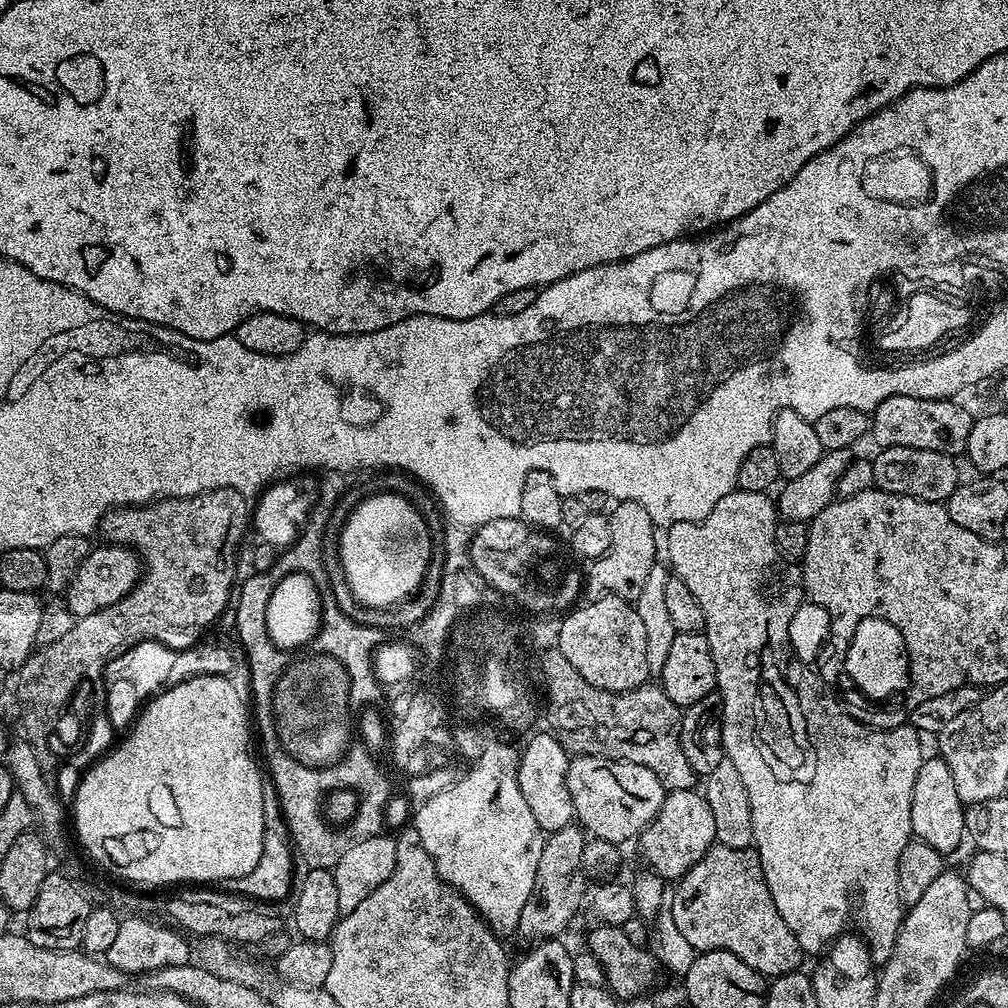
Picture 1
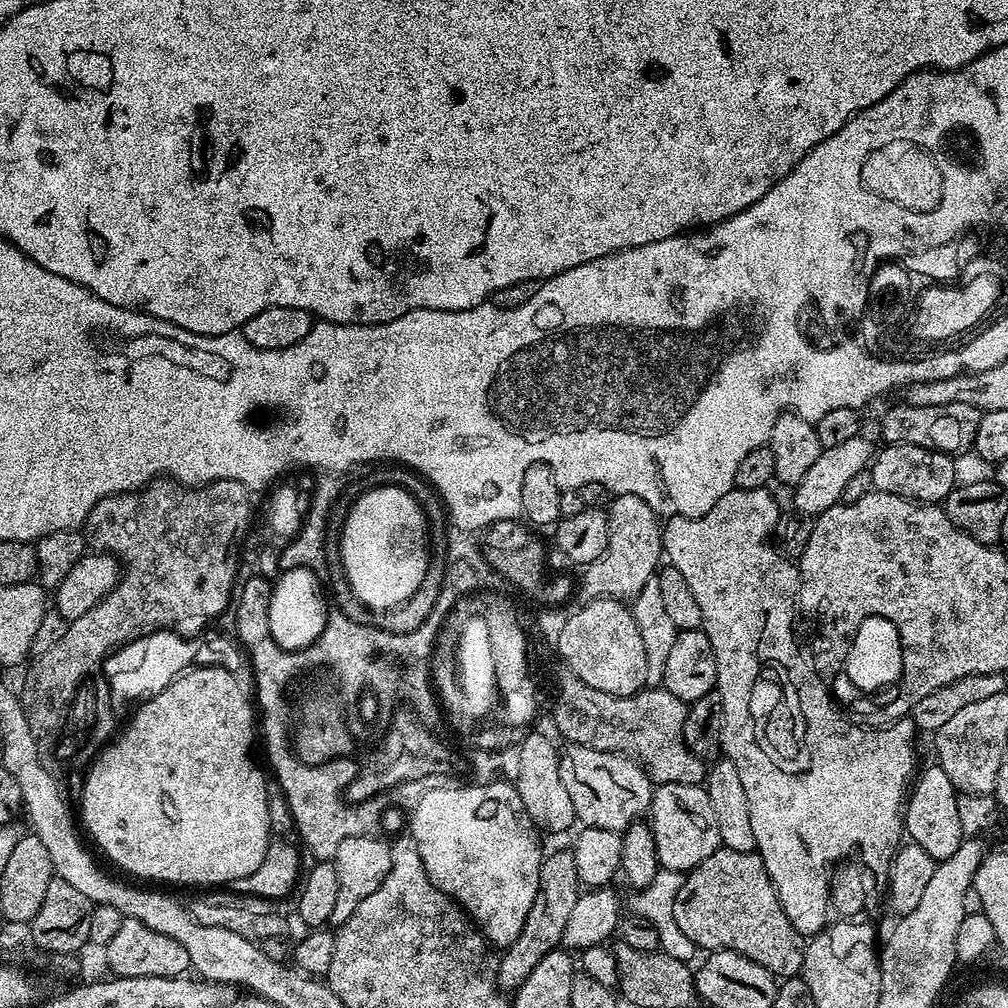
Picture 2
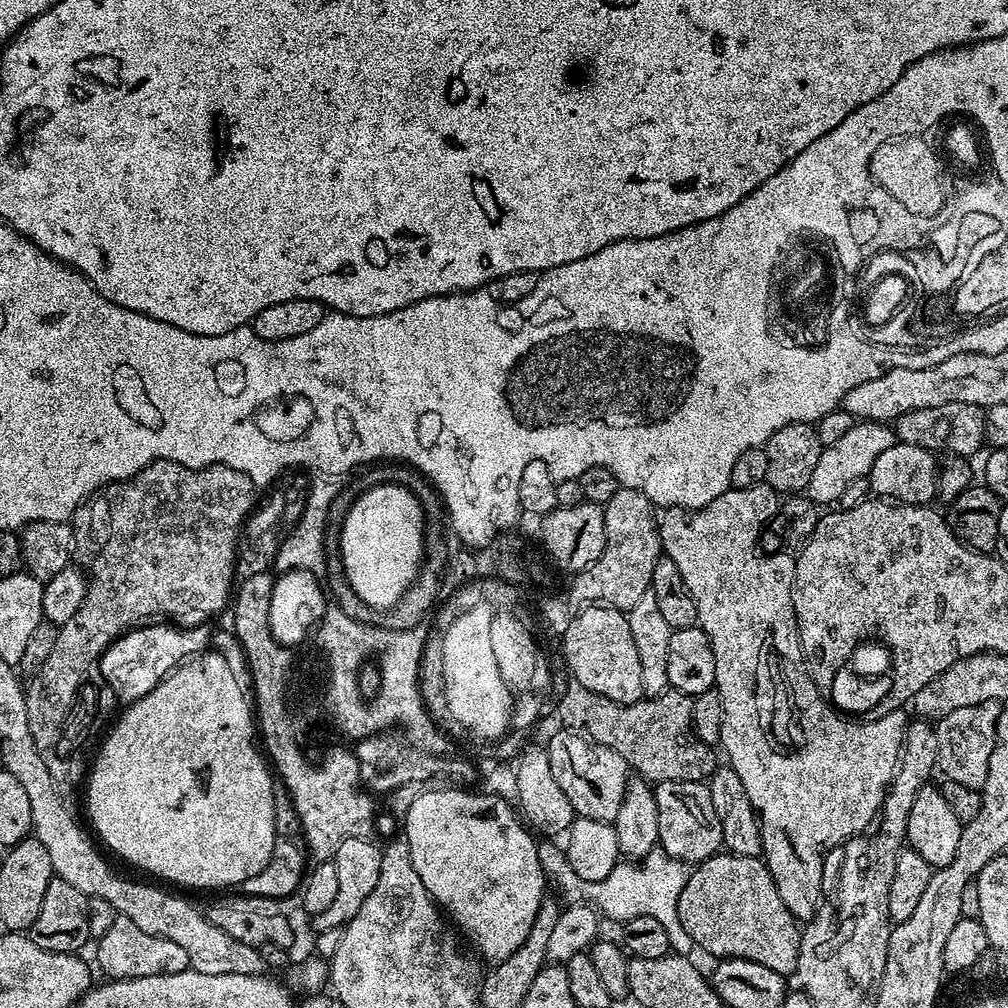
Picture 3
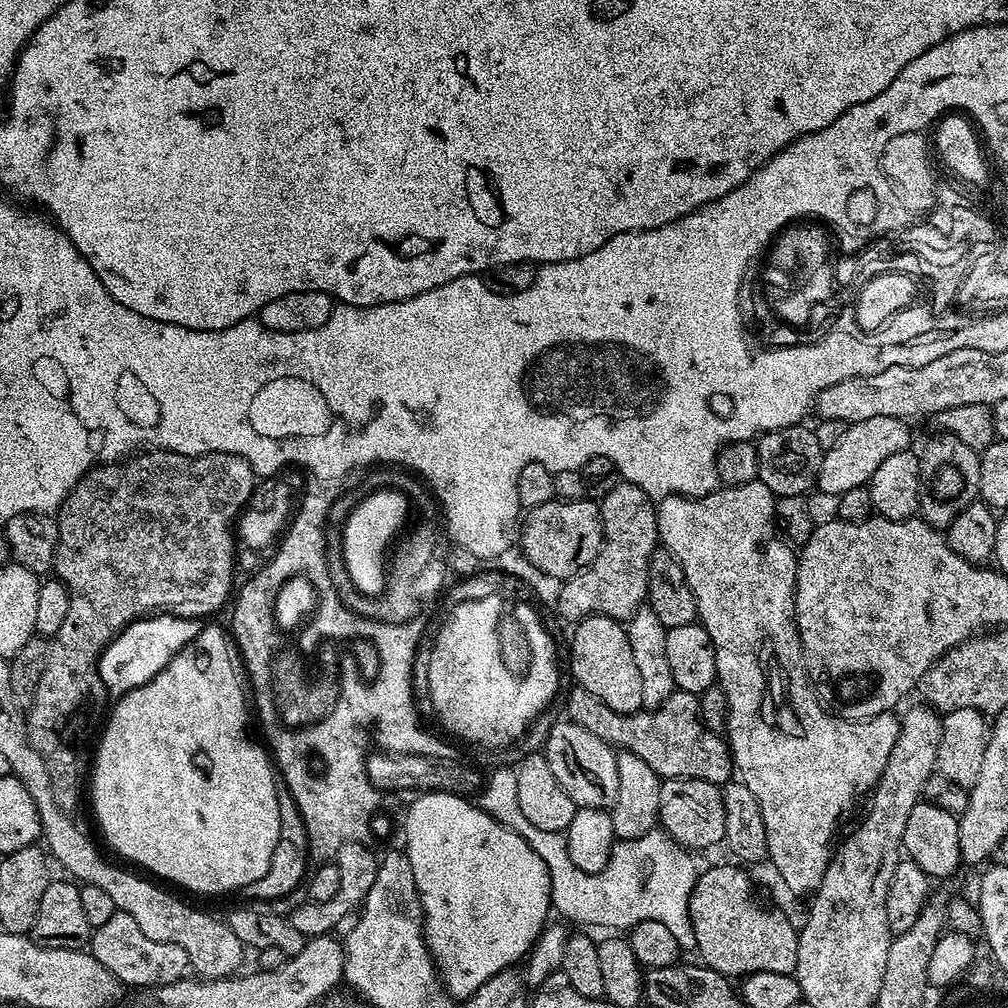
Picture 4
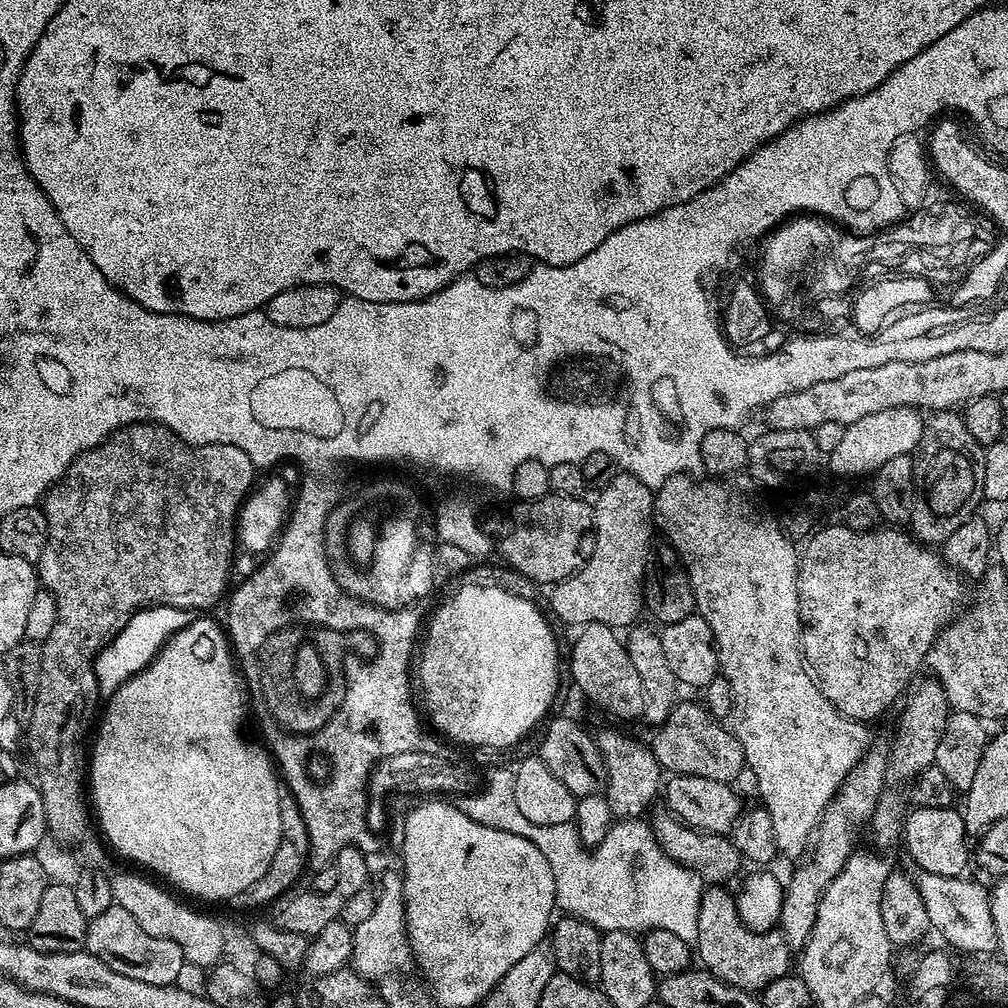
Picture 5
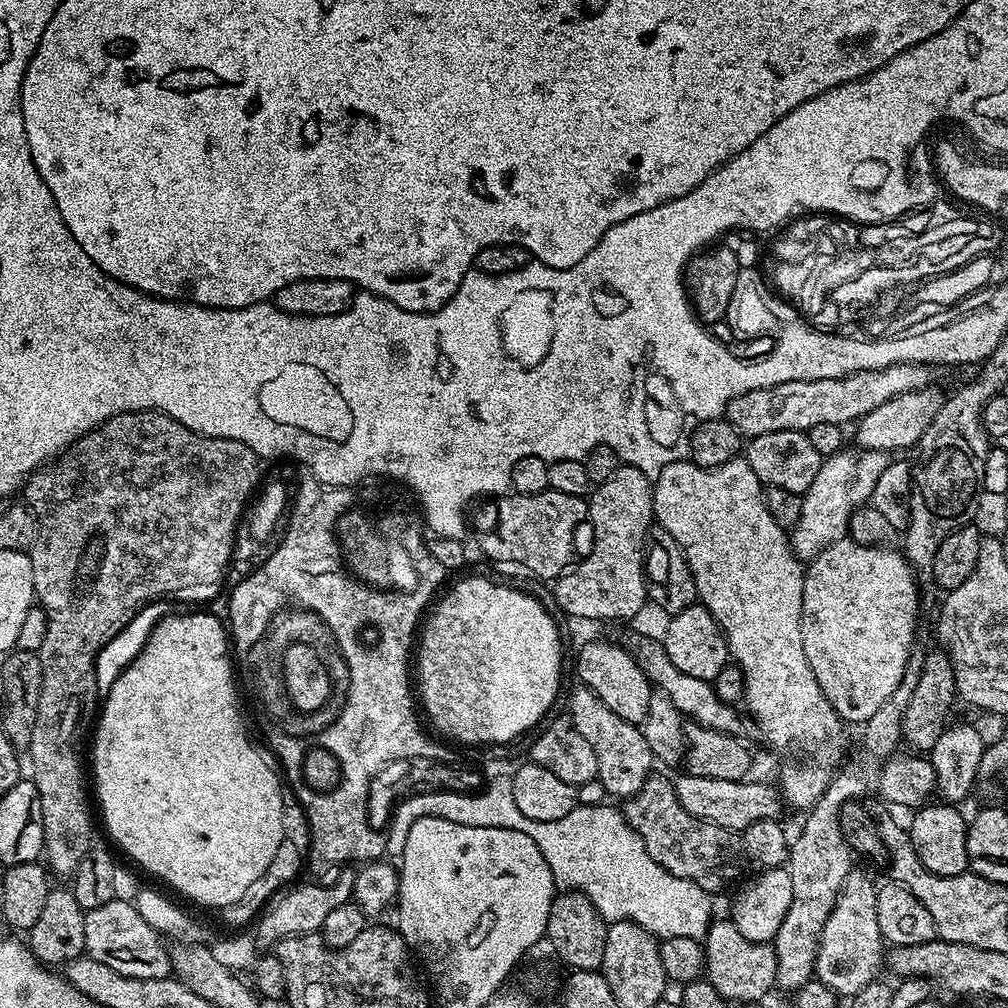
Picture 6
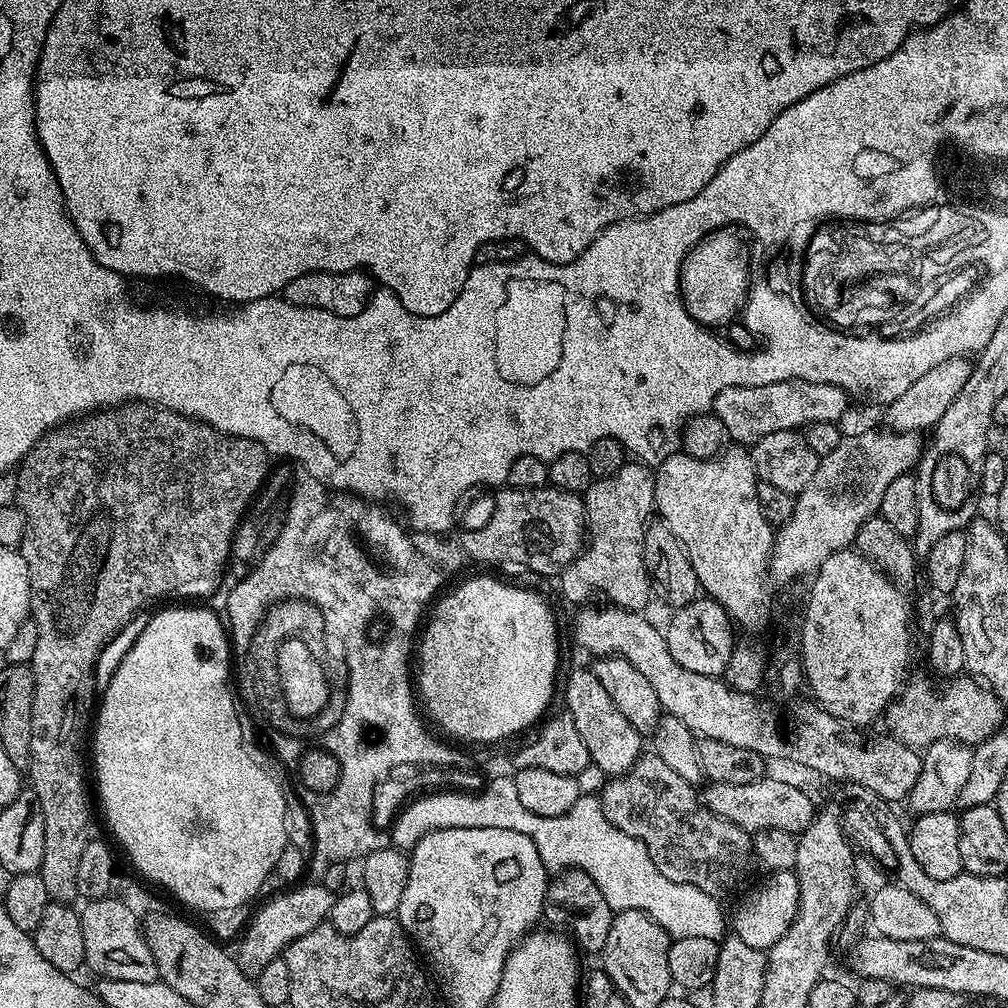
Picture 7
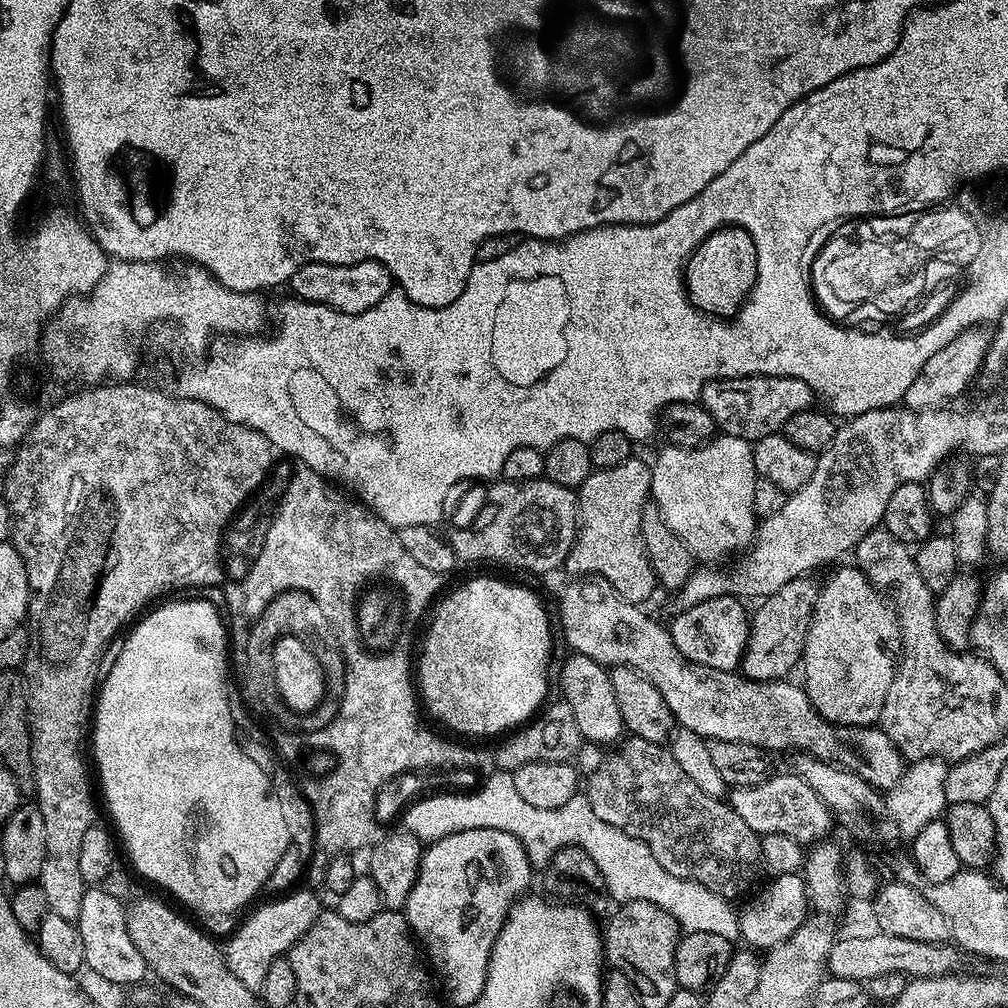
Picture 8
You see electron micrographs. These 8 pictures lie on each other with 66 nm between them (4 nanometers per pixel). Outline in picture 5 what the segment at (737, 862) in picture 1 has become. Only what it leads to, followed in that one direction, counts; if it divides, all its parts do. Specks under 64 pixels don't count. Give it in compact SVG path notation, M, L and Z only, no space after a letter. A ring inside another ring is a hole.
M708 886L700 896L698 938L694 941L694 952L710 975L733 984L735 988L755 993L793 971L794 950L780 930L755 932L747 928L742 918L738 918L735 895L726 889L724 886Z

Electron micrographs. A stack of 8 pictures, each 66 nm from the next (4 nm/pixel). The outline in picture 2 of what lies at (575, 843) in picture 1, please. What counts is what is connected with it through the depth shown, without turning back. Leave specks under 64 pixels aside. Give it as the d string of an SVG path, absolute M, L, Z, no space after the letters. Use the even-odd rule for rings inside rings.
M571 851L551 852L545 855L538 878L538 894L534 894L534 903L530 905L530 914L526 914L526 922L522 922L522 934L514 938L508 948L503 949L496 966L496 982L504 990L515 990L530 976L534 966L546 958L546 954L557 951L562 944L562 930L574 910L574 902L578 902L582 885L575 870Z

